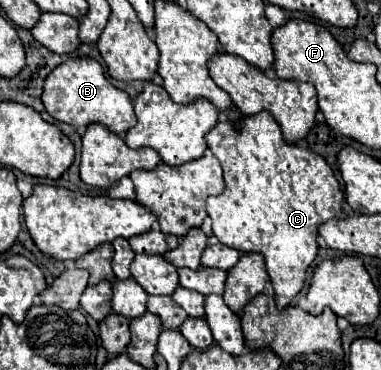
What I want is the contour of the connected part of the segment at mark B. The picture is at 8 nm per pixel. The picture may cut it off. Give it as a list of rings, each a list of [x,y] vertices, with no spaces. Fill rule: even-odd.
[[[70,58],[58,64],[44,82],[42,102],[46,112],[60,122],[72,124],[74,128],[84,128],[92,122],[100,122],[116,134],[124,134],[136,124],[134,106],[130,96],[116,88],[104,74],[104,68],[94,58]]]

